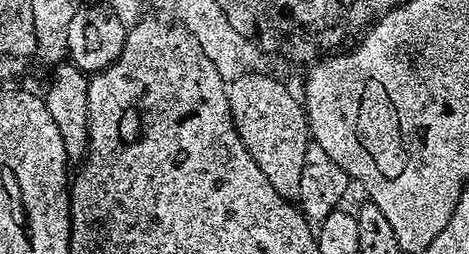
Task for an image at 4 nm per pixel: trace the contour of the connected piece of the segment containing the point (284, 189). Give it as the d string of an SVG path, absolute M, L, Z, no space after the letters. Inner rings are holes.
M251 71L227 82L230 115L246 151L258 163L262 175L270 179L270 187L289 199L300 196L303 169L310 146L308 115L301 98L296 97L280 81L264 73Z

